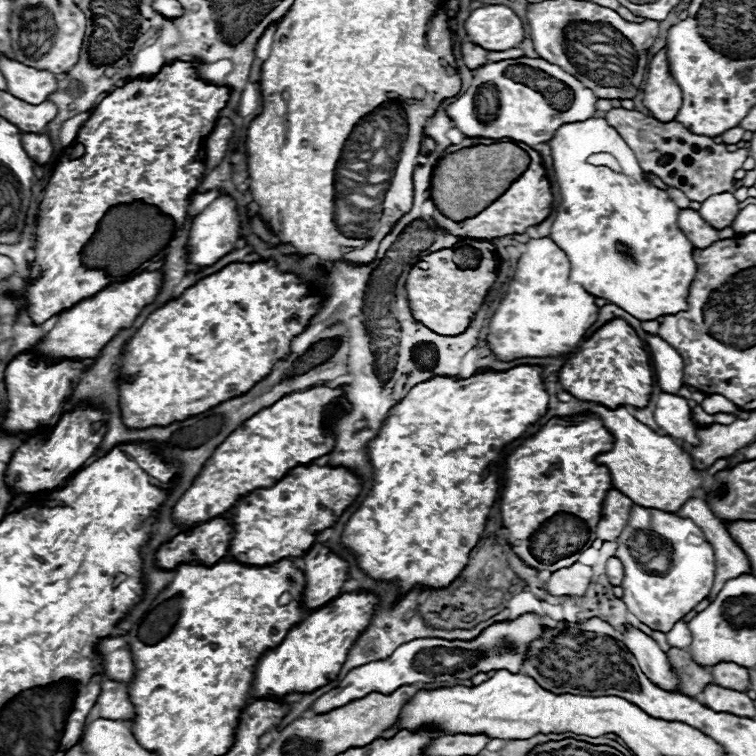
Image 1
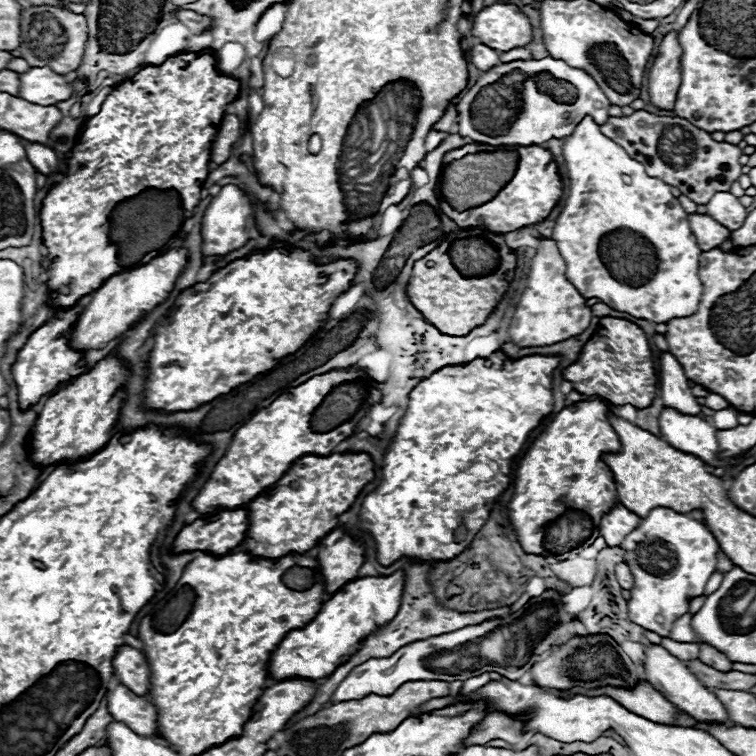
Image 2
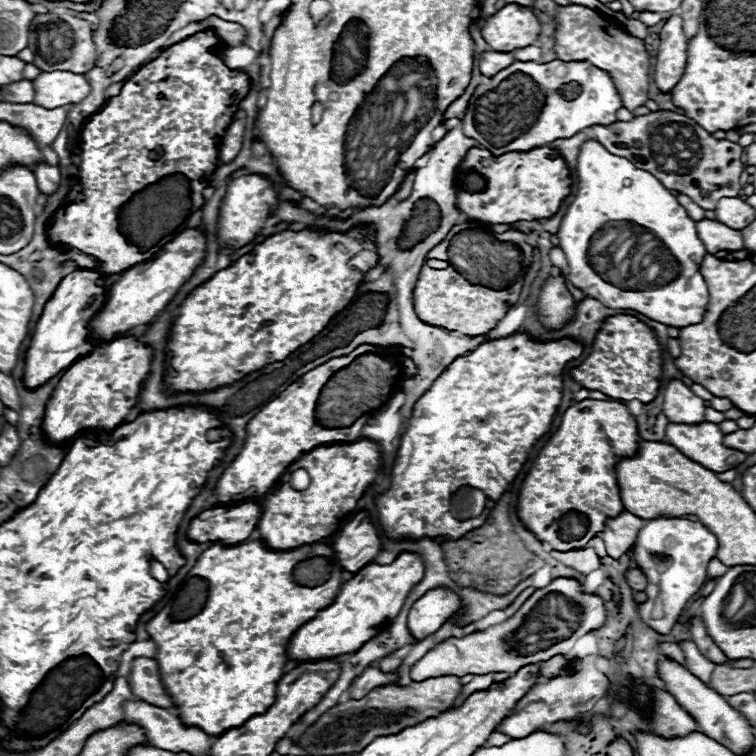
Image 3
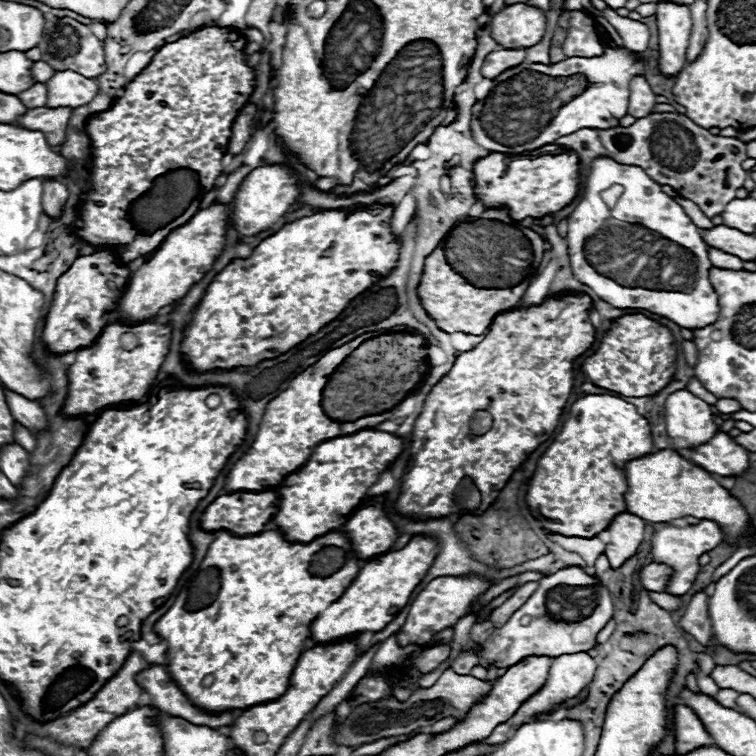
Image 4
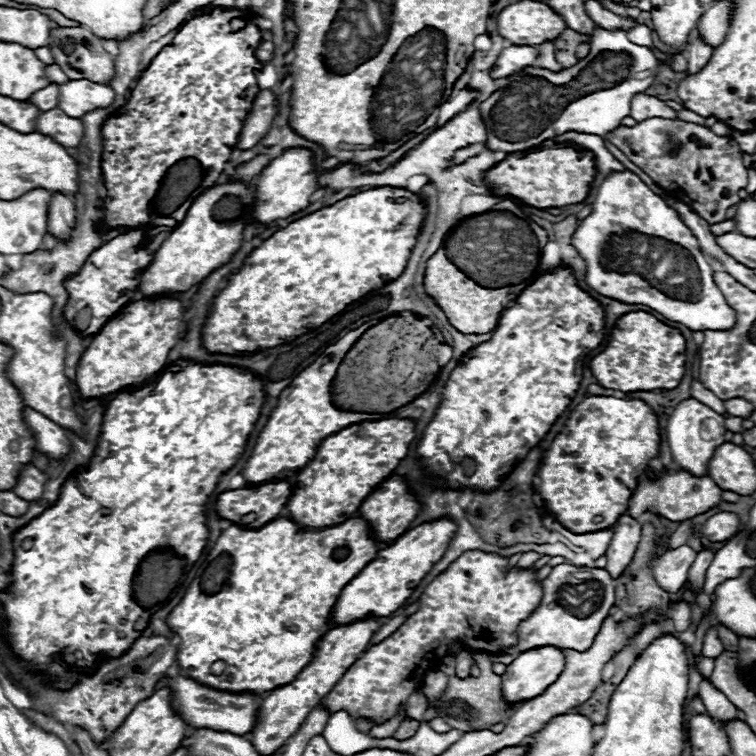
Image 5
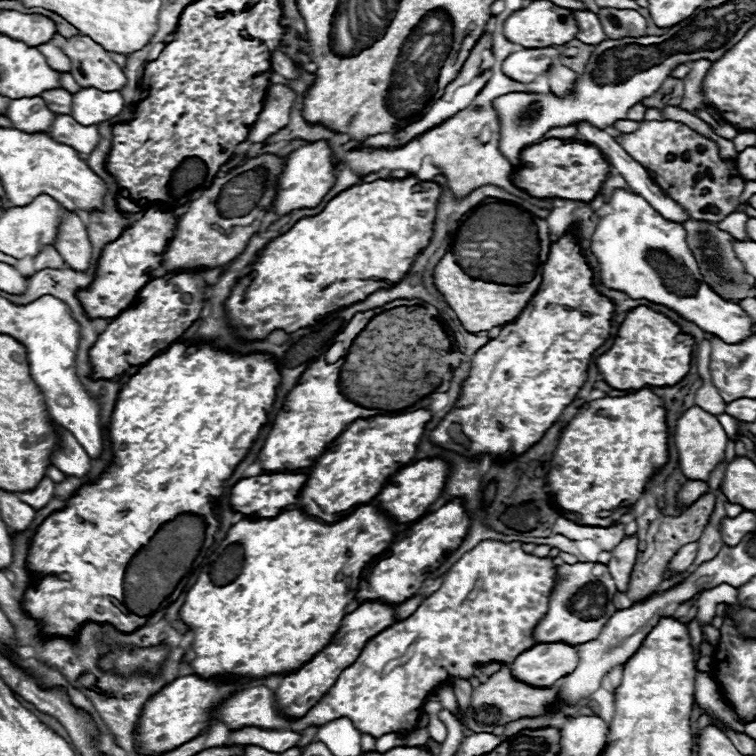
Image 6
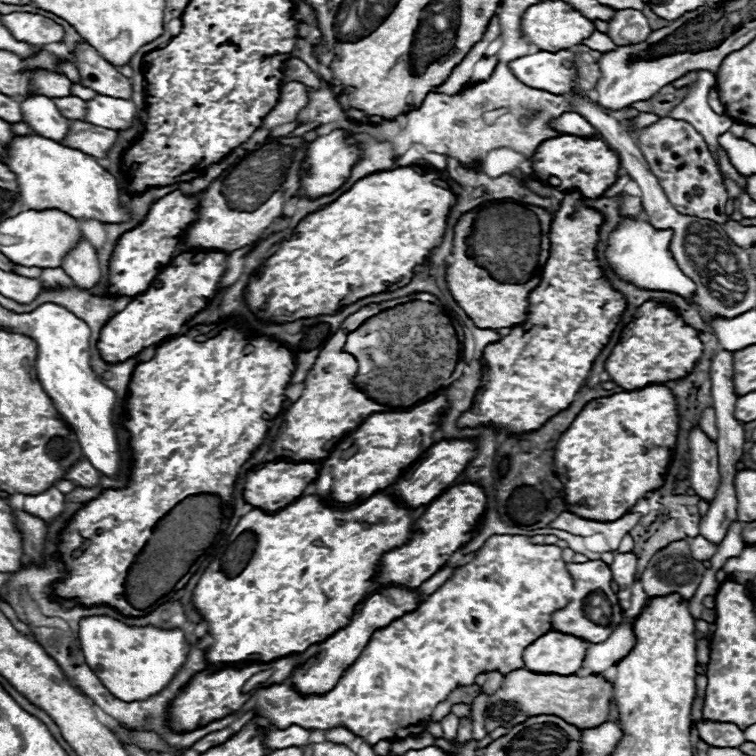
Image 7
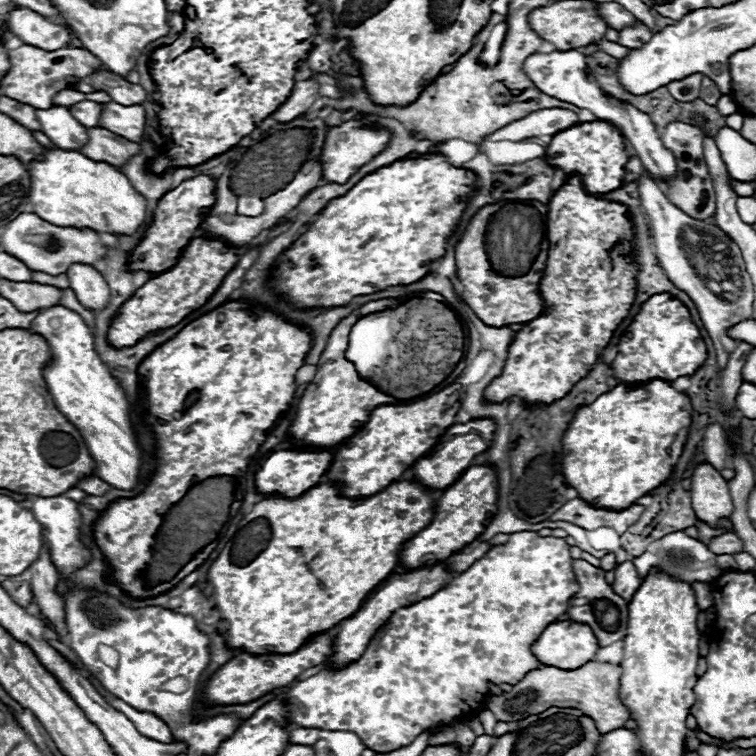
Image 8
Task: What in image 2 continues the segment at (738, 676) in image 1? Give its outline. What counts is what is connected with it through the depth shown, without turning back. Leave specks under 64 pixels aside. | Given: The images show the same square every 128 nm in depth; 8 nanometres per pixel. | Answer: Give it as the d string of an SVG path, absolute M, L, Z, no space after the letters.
M700 644L700 656L698 656L704 664L710 664L712 668L718 668L720 672L730 672L732 670L732 662L722 656L722 652L710 648L708 644Z

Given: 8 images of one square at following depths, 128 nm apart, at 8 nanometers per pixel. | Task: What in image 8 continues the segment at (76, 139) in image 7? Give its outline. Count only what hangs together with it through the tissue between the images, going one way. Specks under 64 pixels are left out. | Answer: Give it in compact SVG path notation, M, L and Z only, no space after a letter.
M86 128L88 142L78 150L92 160L106 160L112 166L122 166L130 156L134 156L140 146L130 142L114 132L106 132L106 128Z

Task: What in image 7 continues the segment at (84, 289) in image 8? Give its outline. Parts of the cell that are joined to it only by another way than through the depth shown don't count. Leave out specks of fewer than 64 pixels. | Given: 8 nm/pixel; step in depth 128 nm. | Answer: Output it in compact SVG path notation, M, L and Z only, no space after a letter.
M82 238L76 248L68 252L68 256L62 260L62 268L80 288L92 288L100 280L98 256L86 238Z

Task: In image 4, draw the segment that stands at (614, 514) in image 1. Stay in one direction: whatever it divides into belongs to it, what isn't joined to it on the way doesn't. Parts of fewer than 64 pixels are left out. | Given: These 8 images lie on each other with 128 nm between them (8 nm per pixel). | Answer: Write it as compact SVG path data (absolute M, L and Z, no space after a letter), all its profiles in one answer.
M624 512L622 516L616 516L606 530L597 534L606 545L604 554L608 556L612 568L622 566L630 556L636 554L644 538L644 526L646 522L642 518Z

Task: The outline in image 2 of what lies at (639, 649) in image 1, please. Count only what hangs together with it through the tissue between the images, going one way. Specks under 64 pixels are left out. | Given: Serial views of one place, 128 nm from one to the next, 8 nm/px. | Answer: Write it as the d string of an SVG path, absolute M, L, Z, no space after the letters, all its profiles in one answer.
M648 644L646 650L644 650L644 680L648 680L668 702L672 702L676 708L688 712L690 716L694 716L696 720L718 720L718 722L724 722L728 724L728 714L724 710L724 706L720 704L720 700L708 690L704 688L698 678L676 658L672 656L668 650L664 650L662 646L658 644Z

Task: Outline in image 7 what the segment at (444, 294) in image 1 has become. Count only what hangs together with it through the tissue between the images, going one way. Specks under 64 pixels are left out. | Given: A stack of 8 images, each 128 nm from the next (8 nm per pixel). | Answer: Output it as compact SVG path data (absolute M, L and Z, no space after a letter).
M478 208L466 212L460 216L456 228L454 228L454 250L452 250L452 262L446 266L446 284L448 290L452 294L452 298L456 300L456 304L466 312L466 316L478 326L478 328L490 328L490 330L498 330L498 328L510 328L516 324L522 324L526 320L526 312L528 312L528 296L530 292L538 286L540 278L532 278L526 284L500 284L496 282L486 270L482 270L480 266L476 266L466 250L466 238L470 234L472 222L478 214Z

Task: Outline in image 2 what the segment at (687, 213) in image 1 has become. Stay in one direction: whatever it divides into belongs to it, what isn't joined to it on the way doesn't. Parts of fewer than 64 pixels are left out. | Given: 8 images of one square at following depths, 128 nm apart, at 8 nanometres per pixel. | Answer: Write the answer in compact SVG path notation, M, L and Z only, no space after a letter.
M688 214L688 222L690 222L690 230L694 232L698 246L702 250L716 248L730 236L728 228L724 228L722 224L718 224L716 220L712 220L706 214Z

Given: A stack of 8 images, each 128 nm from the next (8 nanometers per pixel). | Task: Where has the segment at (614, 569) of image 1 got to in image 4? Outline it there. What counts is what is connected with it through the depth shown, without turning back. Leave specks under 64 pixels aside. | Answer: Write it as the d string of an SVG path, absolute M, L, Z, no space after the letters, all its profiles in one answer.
M648 564L640 570L640 582L646 590L652 590L652 592L662 592L668 578L670 578L670 568L666 566L660 566L660 564Z

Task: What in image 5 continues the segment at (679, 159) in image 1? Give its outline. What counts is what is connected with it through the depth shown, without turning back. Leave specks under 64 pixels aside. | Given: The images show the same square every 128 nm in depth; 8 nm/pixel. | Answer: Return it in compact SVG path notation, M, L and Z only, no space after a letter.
M648 118L648 120L638 122L632 128L620 126L614 132L608 132L604 138L610 144L614 144L620 152L624 152L626 158L632 164L636 164L648 178L652 178L662 190L686 202L708 224L724 222L726 210L740 200L738 190L746 188L748 184L748 170L744 168L742 148L738 146L738 142L734 138L716 136L710 128L700 126L700 124L692 124L684 120L670 120L670 118Z

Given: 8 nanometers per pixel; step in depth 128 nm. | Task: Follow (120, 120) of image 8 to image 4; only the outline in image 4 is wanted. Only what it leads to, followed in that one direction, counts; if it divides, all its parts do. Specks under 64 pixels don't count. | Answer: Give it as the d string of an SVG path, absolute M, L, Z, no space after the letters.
M62 70L56 72L48 82L48 108L78 108L88 104L98 94L98 84L94 78L84 78L78 72Z

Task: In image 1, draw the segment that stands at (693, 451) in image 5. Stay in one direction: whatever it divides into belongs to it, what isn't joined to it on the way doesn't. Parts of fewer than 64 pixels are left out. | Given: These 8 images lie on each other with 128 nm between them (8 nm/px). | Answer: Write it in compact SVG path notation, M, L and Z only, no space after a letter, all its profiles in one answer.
M644 334L650 358L652 358L652 366L654 366L654 374L656 380L660 384L660 388L664 392L678 392L682 388L682 370L684 370L684 362L682 356L666 342L662 340L658 334Z

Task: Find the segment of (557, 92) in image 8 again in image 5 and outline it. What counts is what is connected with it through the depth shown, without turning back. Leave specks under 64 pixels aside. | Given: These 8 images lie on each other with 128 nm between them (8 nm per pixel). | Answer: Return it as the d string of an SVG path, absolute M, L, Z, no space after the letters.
M508 46L498 54L490 70L490 76L492 78L510 76L518 72L518 68L524 68L526 64L534 64L536 56L538 56L538 50L532 46Z

